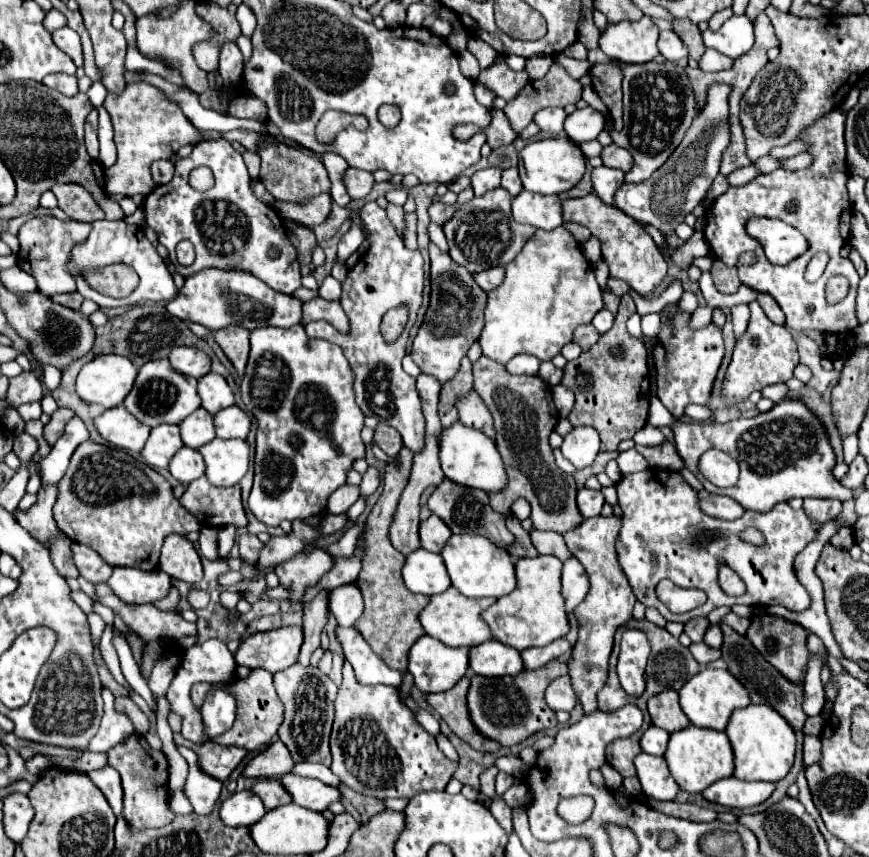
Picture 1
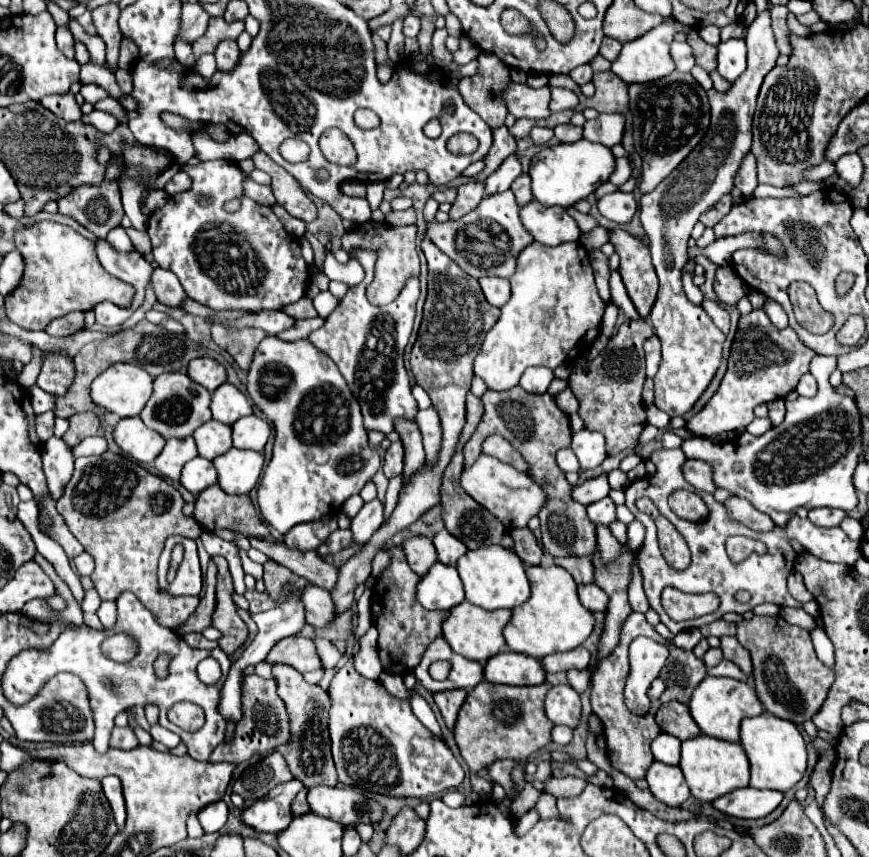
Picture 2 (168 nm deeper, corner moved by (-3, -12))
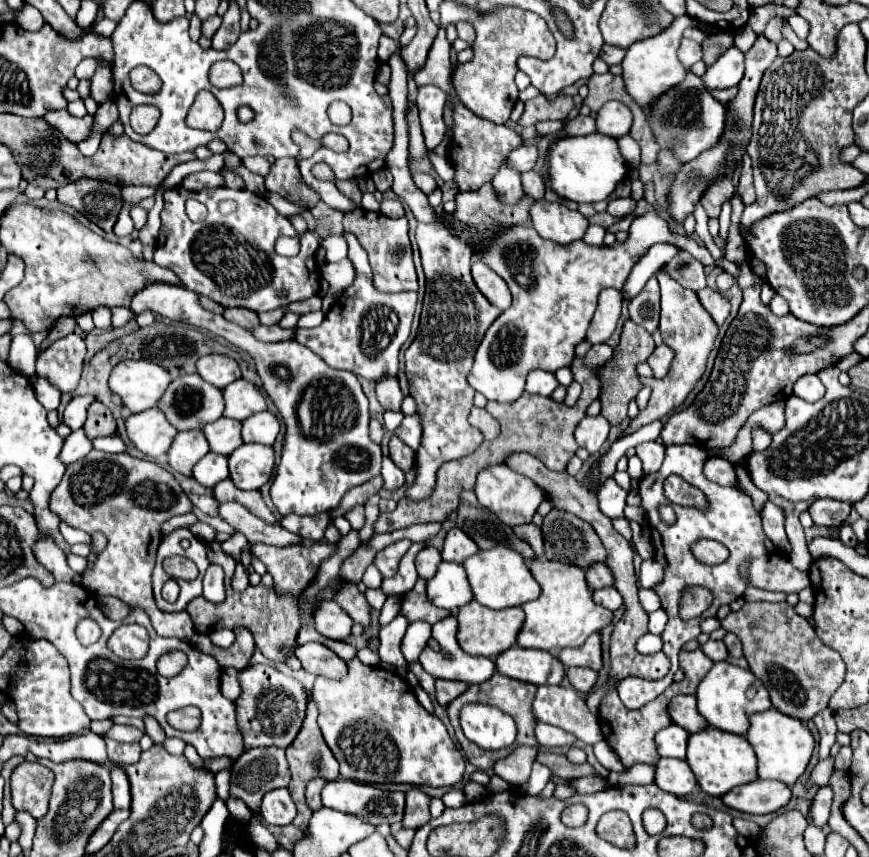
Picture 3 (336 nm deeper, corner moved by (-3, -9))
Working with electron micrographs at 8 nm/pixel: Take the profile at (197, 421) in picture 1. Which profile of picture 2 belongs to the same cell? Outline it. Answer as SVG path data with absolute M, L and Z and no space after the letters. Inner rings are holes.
M211 419L199 429L195 429L193 439L197 445L199 457L205 457L211 461L213 457L223 455L225 451L231 449L231 427Z

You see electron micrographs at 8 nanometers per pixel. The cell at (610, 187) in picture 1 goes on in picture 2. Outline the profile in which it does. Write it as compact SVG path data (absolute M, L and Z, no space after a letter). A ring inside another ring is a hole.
M615 191L615 193L609 193L605 197L599 199L597 203L599 207L599 213L615 223L621 223L621 225L627 225L631 223L635 211L637 211L637 201L633 197L633 193L623 193L623 191Z

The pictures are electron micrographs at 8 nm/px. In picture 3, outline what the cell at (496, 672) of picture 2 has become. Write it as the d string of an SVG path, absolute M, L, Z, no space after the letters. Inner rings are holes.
M513 646L499 654L495 658L495 664L497 672L535 686L561 684L565 678L565 666L545 650Z

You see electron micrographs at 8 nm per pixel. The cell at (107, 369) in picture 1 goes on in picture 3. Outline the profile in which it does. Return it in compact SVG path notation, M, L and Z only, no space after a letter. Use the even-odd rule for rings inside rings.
M121 360L115 366L115 370L109 378L109 388L111 388L111 392L115 392L123 398L123 404L131 412L143 412L143 410L149 410L149 408L157 406L159 398L163 396L163 390L167 390L171 380L173 378L169 376L169 372L155 362L149 362L149 360Z

